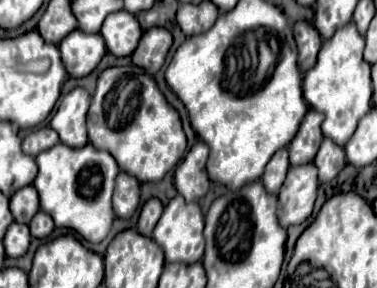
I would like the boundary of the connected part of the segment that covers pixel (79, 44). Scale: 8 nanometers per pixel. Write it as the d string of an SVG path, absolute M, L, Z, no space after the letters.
M75 29L59 43L59 51L67 73L71 77L85 77L97 67L107 47L99 33L89 35L81 29Z

